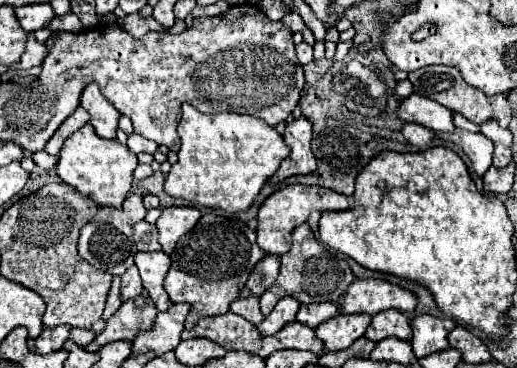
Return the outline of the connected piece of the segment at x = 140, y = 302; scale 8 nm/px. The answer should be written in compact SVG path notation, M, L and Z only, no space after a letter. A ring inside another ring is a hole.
M141 294L125 304L107 320L105 330L85 348L89 352L99 352L109 342L117 340L133 340L139 332L151 330L155 324L157 310L153 304L149 304L147 294Z

